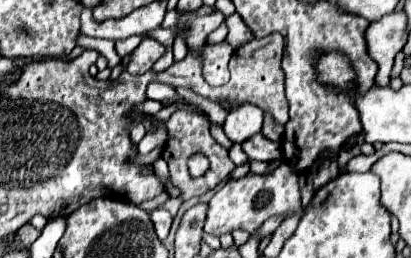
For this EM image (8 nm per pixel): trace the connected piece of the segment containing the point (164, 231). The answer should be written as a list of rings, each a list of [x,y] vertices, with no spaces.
[[[156,208],[156,210],[150,212],[150,218],[152,218],[152,222],[154,222],[156,236],[164,242],[166,236],[168,236],[168,232],[170,232],[170,226],[172,226],[172,216],[170,216],[170,212],[164,210],[164,208]]]

